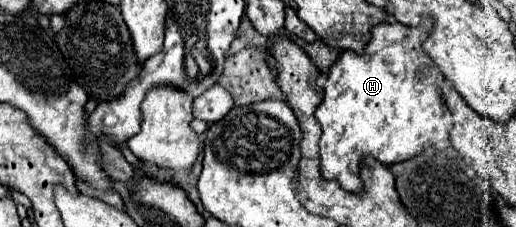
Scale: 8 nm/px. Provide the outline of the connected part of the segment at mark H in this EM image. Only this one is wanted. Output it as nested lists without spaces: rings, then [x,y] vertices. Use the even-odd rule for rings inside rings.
[[[428,20],[416,28],[382,22],[372,30],[372,40],[362,56],[346,50],[332,64],[324,98],[314,112],[322,126],[320,172],[326,180],[337,179],[344,190],[360,192],[362,158],[372,156],[392,166],[414,158],[436,142],[448,140],[452,116],[444,106],[436,80],[442,78],[442,72],[422,48],[428,32]]]

